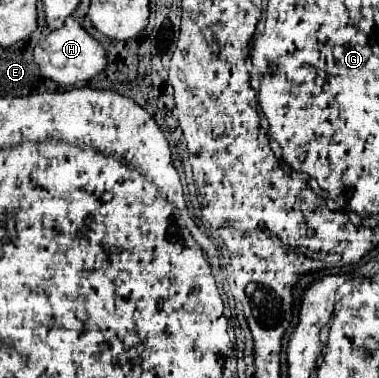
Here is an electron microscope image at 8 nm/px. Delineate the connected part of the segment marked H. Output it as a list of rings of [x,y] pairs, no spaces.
[[[68,17],[62,29],[46,35],[36,45],[34,59],[36,59],[42,75],[60,85],[74,85],[80,81],[90,81],[90,79],[98,77],[108,65],[106,49],[90,33],[86,33],[86,29],[80,25],[80,21],[76,17]]]

